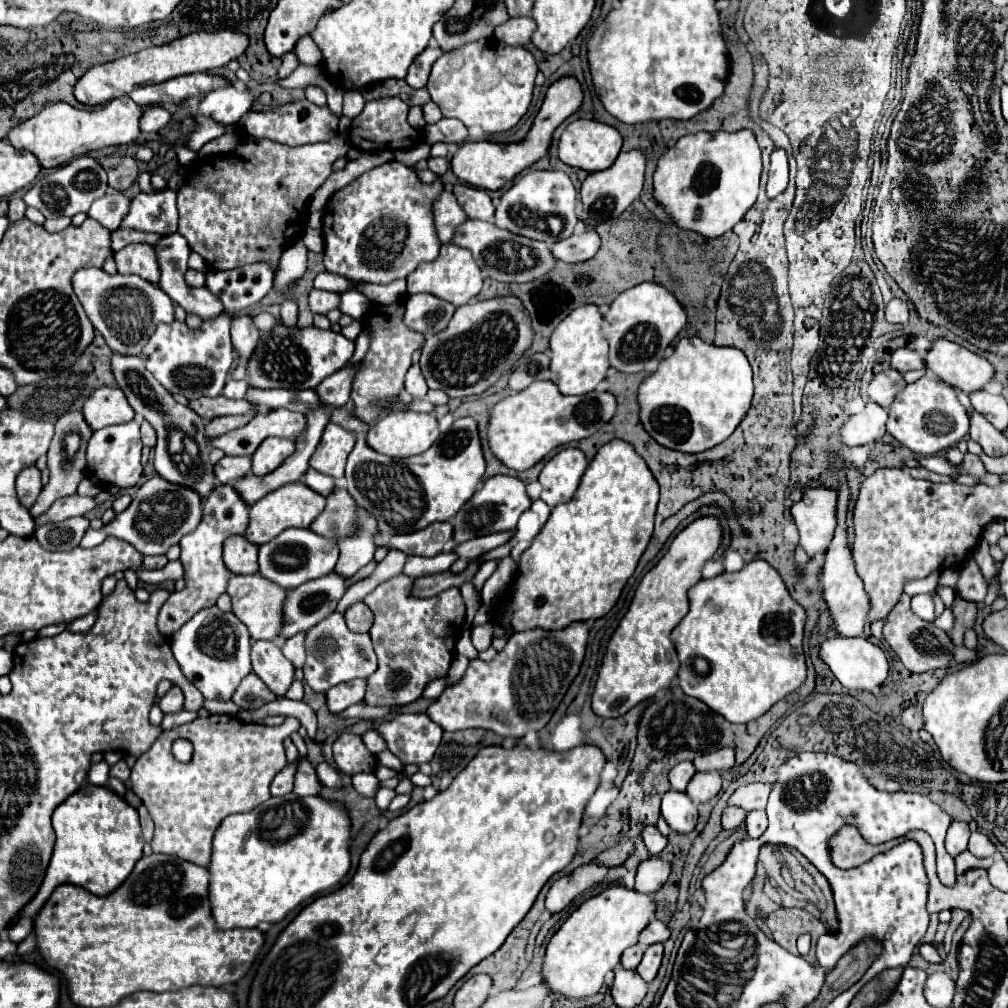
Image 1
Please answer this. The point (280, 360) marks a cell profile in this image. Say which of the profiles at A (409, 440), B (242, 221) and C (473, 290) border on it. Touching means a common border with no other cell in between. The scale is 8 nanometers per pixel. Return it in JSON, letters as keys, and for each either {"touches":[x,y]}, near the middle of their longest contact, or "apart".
{"A":"apart","B":"apart","C":"apart"}

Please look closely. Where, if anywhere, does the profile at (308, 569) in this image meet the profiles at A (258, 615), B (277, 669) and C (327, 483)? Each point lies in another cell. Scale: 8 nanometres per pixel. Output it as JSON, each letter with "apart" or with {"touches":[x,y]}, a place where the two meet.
{"A":{"touches":[271,581]},"B":"apart","C":"apart"}

